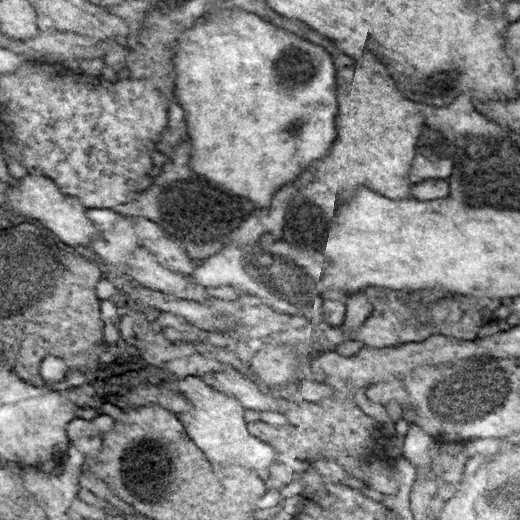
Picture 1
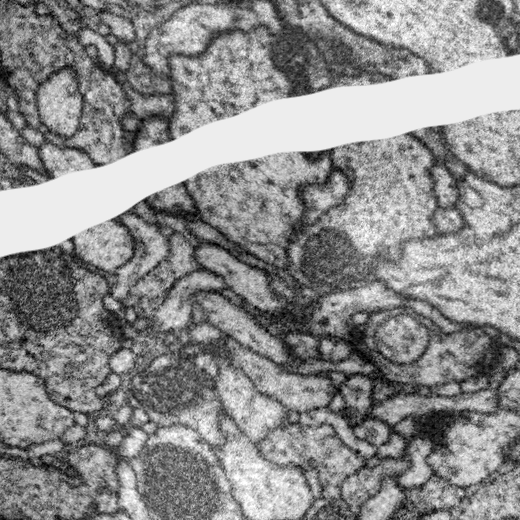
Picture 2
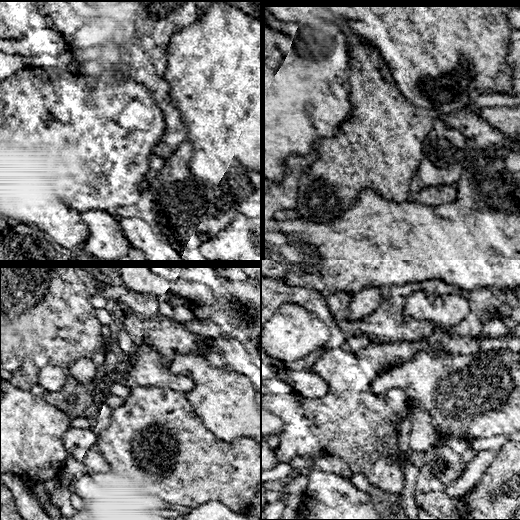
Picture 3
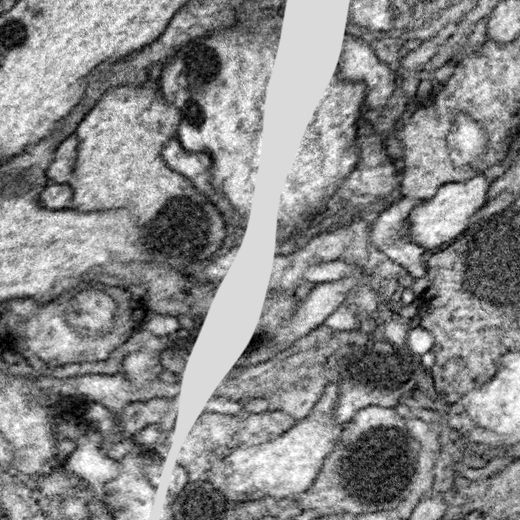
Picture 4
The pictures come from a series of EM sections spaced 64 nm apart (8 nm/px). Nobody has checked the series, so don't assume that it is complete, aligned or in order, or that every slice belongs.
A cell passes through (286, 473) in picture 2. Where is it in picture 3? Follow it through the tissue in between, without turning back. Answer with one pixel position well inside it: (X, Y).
(225, 400)

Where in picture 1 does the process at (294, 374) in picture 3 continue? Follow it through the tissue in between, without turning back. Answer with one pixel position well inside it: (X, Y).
(308, 392)

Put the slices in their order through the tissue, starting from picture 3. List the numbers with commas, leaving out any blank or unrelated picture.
3, 1, 4, 2

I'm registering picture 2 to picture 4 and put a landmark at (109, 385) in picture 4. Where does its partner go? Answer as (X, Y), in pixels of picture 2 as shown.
(390, 404)

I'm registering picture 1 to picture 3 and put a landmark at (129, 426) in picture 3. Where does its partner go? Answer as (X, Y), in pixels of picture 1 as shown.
(119, 445)

